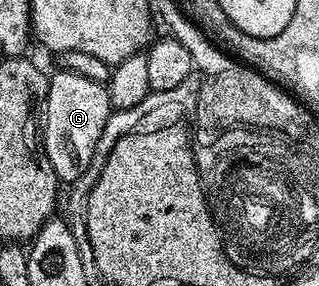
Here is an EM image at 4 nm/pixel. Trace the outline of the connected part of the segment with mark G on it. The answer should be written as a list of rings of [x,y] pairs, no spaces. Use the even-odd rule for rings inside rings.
[[[58,70],[58,73],[50,76],[40,140],[59,181],[73,182],[88,169],[93,151],[99,146],[100,136],[104,133],[105,123],[111,113],[112,107],[105,83],[90,81],[79,73],[67,70]]]

